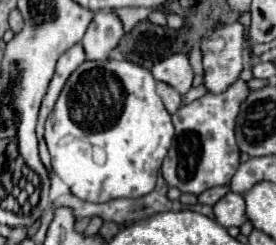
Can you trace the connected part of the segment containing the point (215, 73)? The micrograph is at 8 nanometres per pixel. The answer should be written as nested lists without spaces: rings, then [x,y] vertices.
[[[230,23],[202,39],[204,85],[212,93],[230,87],[244,67],[244,25]]]

